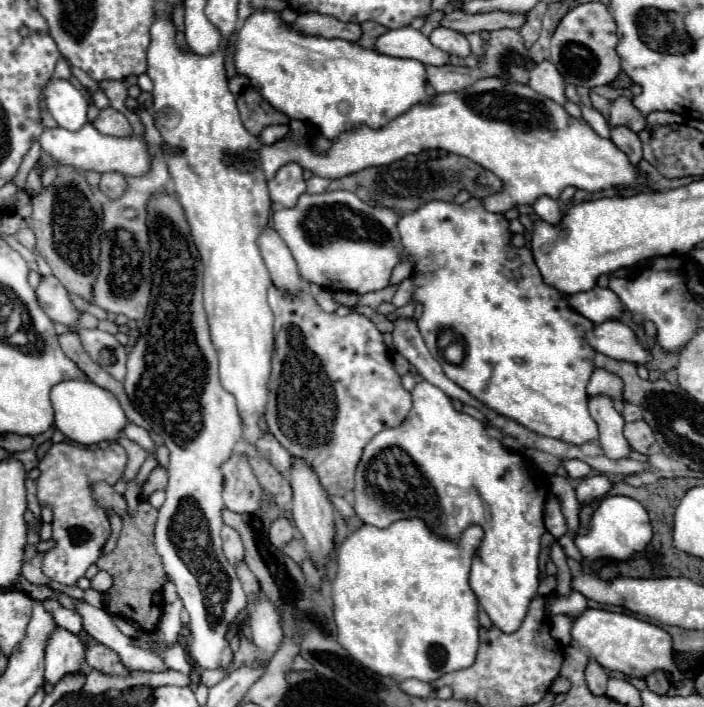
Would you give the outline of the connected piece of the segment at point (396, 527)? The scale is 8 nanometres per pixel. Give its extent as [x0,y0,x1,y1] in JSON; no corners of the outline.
[332,520,482,682]

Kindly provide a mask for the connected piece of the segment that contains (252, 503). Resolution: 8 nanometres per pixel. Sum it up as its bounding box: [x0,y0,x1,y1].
[222,454,262,512]

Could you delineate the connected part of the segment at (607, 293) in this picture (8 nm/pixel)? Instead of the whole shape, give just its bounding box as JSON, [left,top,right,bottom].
[566,286,622,324]

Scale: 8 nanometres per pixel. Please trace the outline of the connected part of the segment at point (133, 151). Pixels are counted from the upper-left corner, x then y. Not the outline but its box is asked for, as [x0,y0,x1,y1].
[38,124,150,176]

